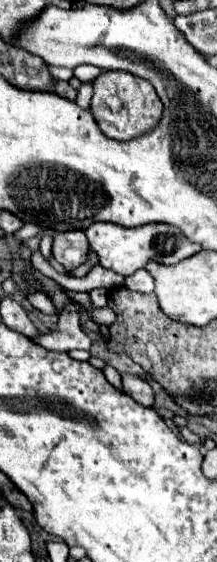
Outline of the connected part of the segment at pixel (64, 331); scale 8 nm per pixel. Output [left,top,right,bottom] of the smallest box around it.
[36,305,92,351]

